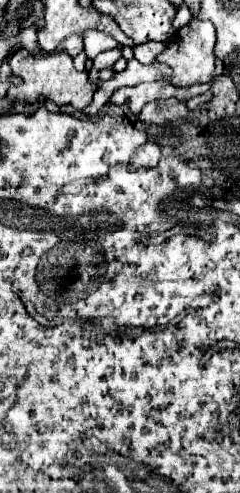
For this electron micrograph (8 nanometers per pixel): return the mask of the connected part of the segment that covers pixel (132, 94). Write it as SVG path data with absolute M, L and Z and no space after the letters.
M164 81L145 82L133 87L122 87L114 91L112 97L110 97L110 103L112 103L112 105L128 105L130 111L132 111L134 115L138 115L140 109L142 109L146 103L150 103L150 101L174 97L174 99L186 103L188 99L204 94L209 91L210 88L210 83L195 84L180 89L174 87L174 85L170 85L170 83L164 83Z

